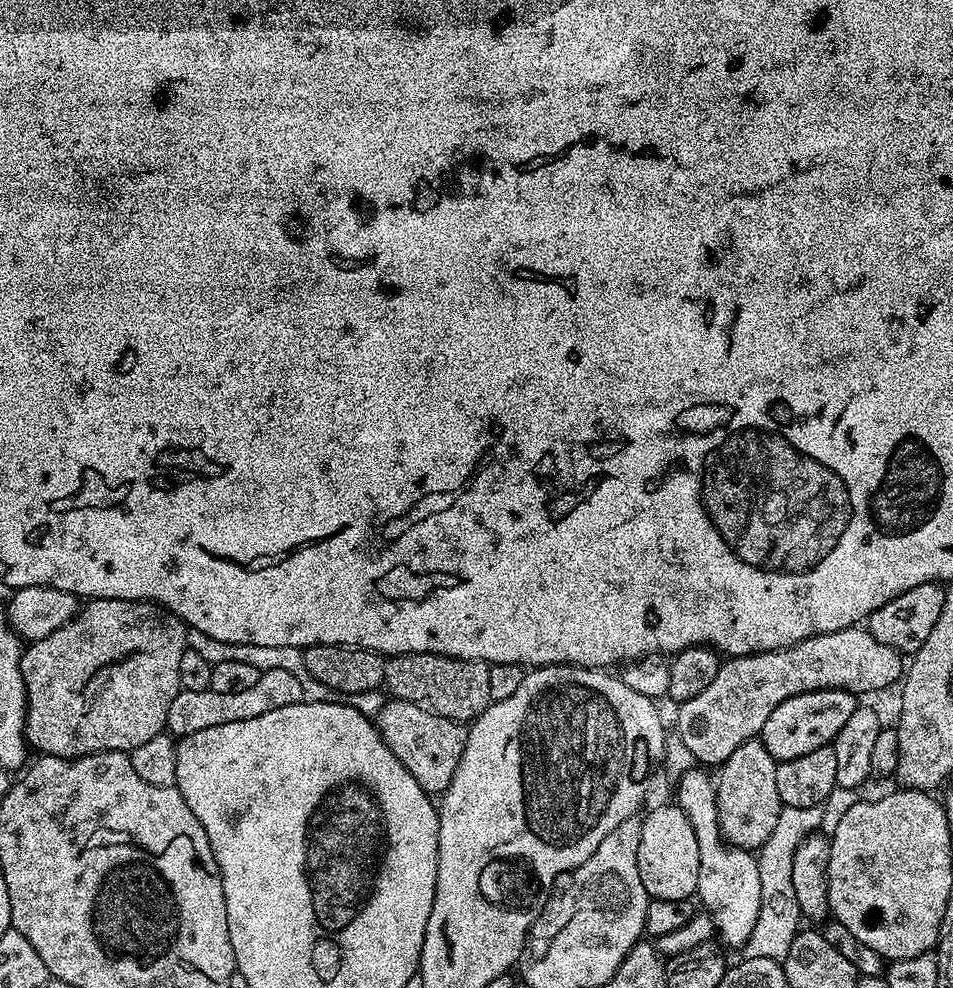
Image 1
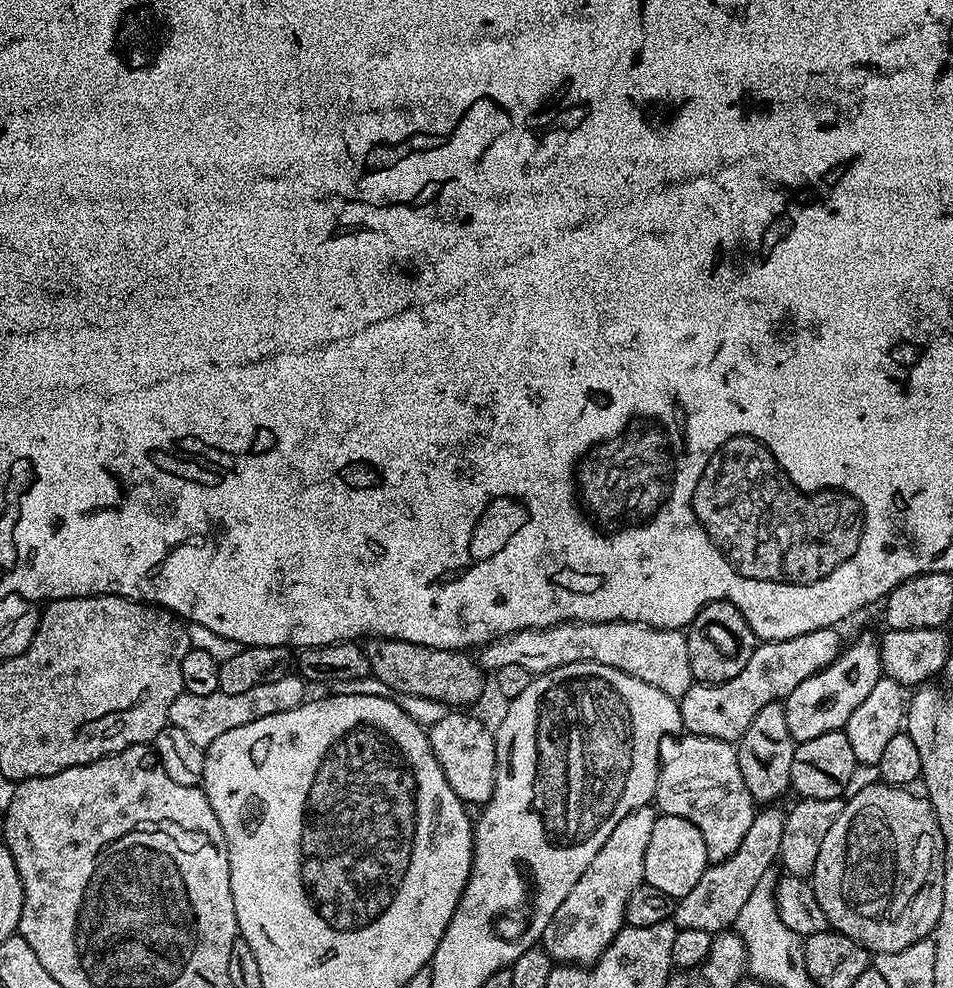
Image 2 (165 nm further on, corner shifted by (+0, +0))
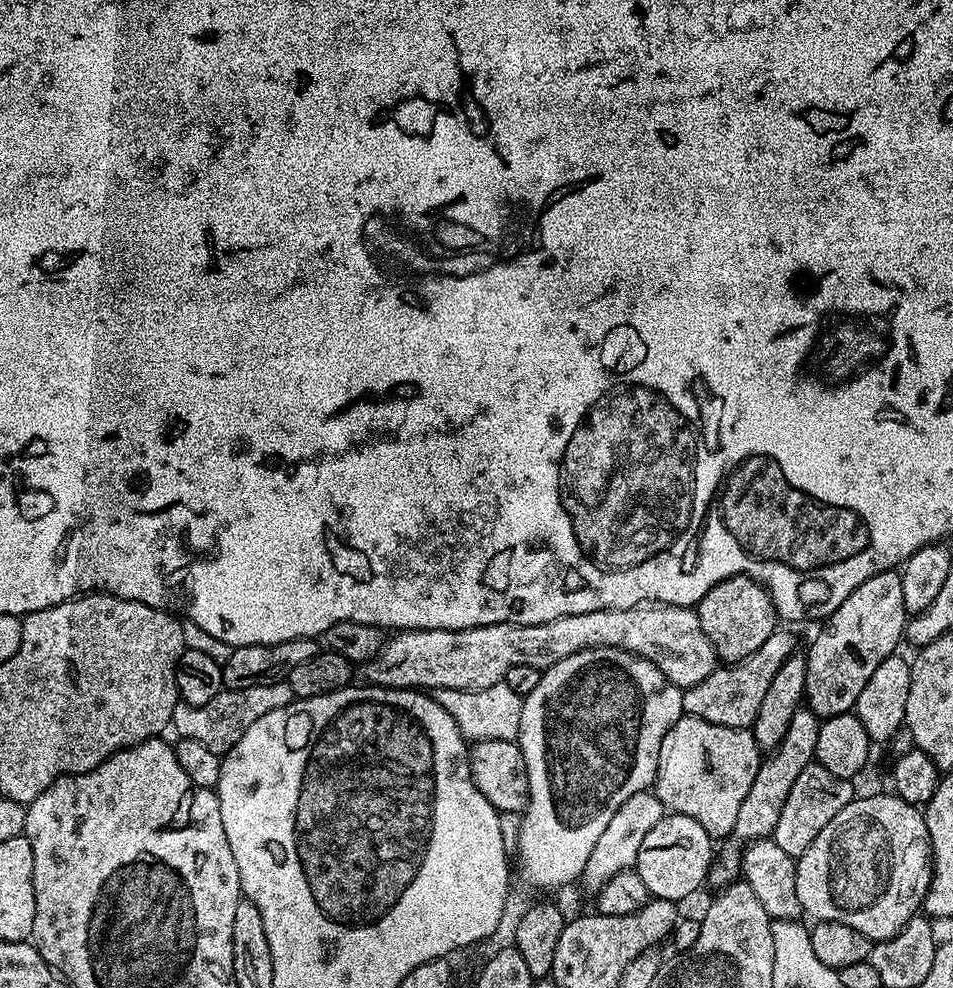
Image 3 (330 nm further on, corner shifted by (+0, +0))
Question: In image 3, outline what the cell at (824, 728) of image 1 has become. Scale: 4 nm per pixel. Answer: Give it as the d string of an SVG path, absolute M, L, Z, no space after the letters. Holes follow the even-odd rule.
M899 571L879 572L874 578L866 578L838 610L834 610L819 625L820 633L812 640L812 645L806 648L808 665L806 666L806 686L804 687L804 700L813 714L827 718L837 716L843 712L852 712L858 702L858 696L870 681L874 673L886 658L890 658L897 651L896 648L905 639L904 626L910 619L910 613L904 609L902 602L902 578Z

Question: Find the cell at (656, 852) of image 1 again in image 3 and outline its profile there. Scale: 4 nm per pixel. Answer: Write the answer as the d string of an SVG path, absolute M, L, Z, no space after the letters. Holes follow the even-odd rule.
M666 814L646 834L642 846L638 846L636 872L646 882L646 890L657 900L674 900L683 902L701 887L705 887L708 870L714 859L713 837L708 835L694 818L686 818L675 814Z

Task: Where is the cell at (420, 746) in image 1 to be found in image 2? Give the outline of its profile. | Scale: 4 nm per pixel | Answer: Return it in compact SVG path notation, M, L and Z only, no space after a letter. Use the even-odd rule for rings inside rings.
M445 711L444 716L435 720L427 729L428 741L454 794L458 794L458 798L463 800L465 805L483 806L494 794L496 737L491 727L487 728L478 717L467 716L464 712L467 711Z

